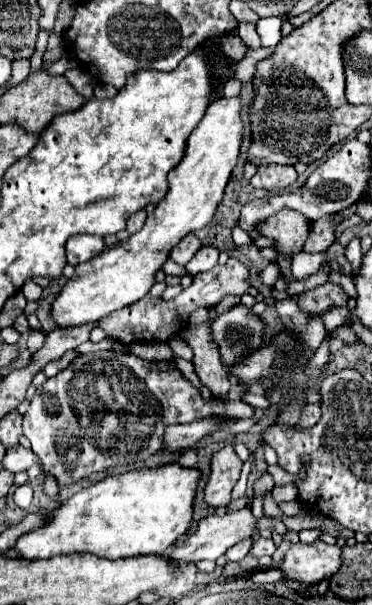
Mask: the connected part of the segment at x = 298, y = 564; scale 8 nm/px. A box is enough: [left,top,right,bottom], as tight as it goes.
[281,542,341,584]

